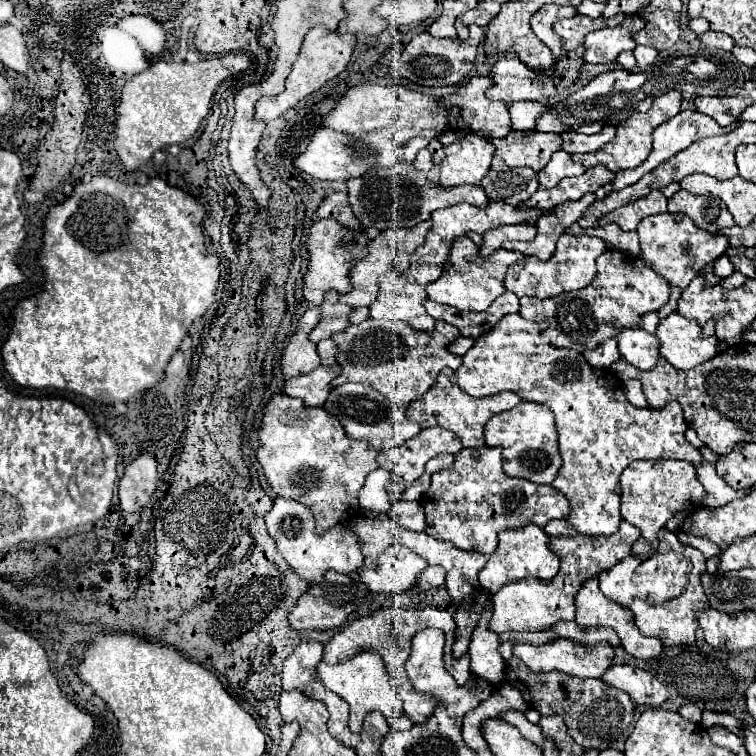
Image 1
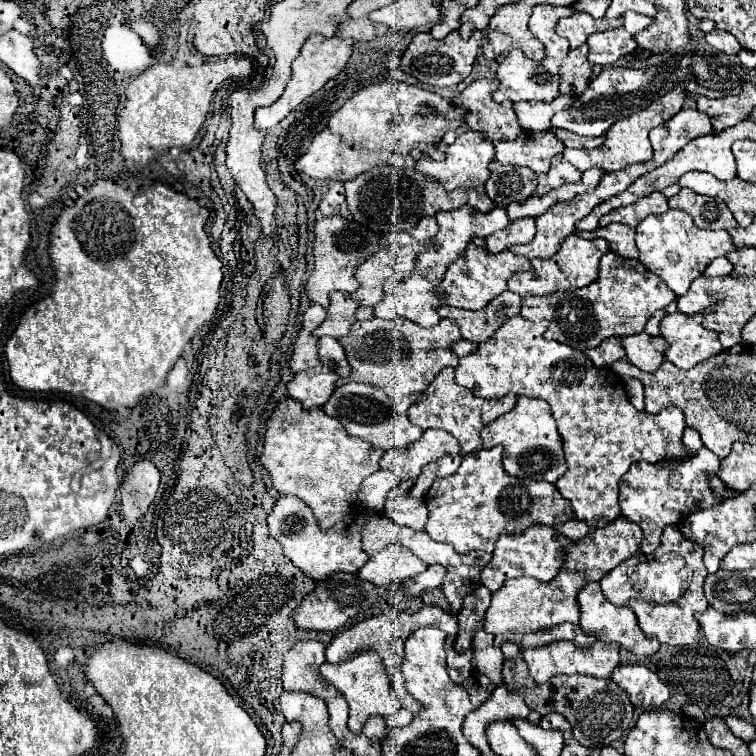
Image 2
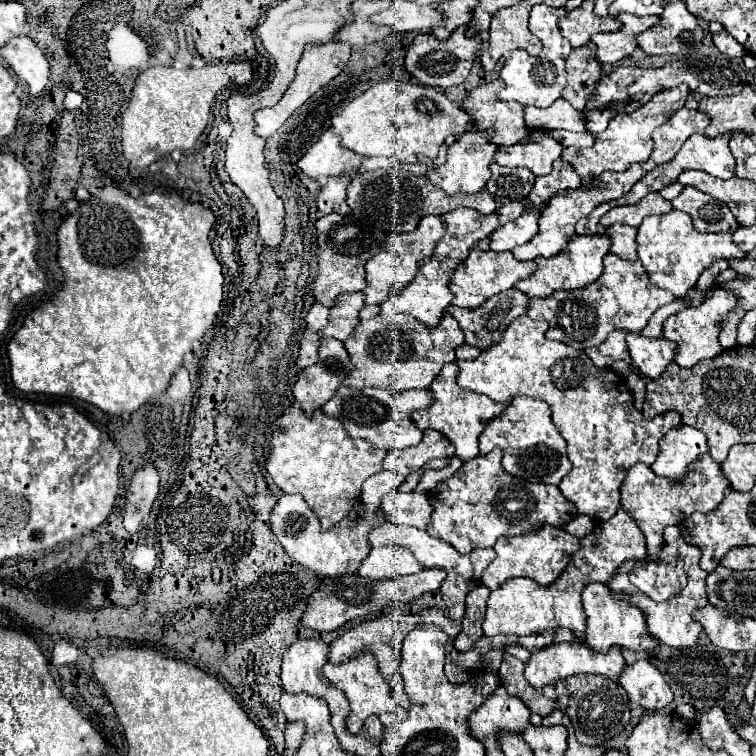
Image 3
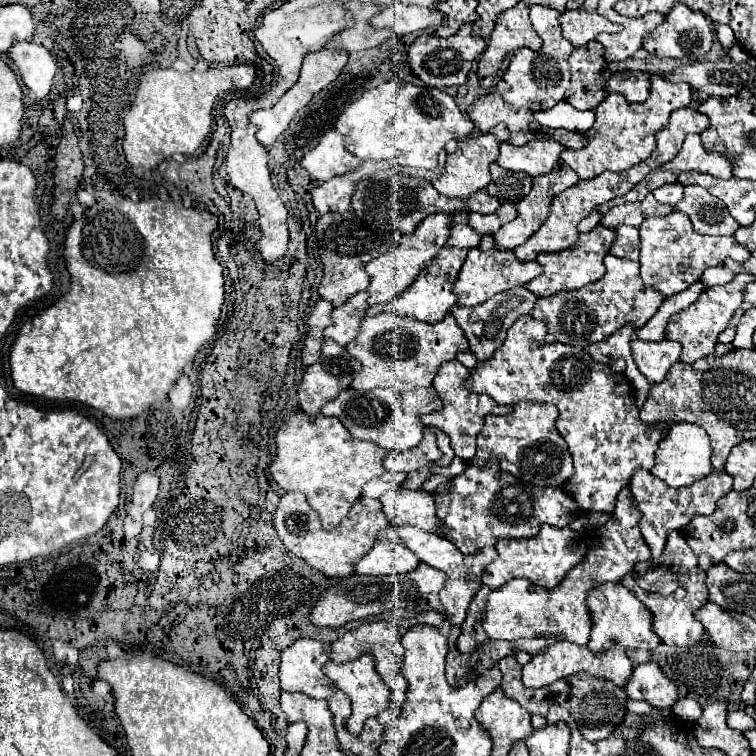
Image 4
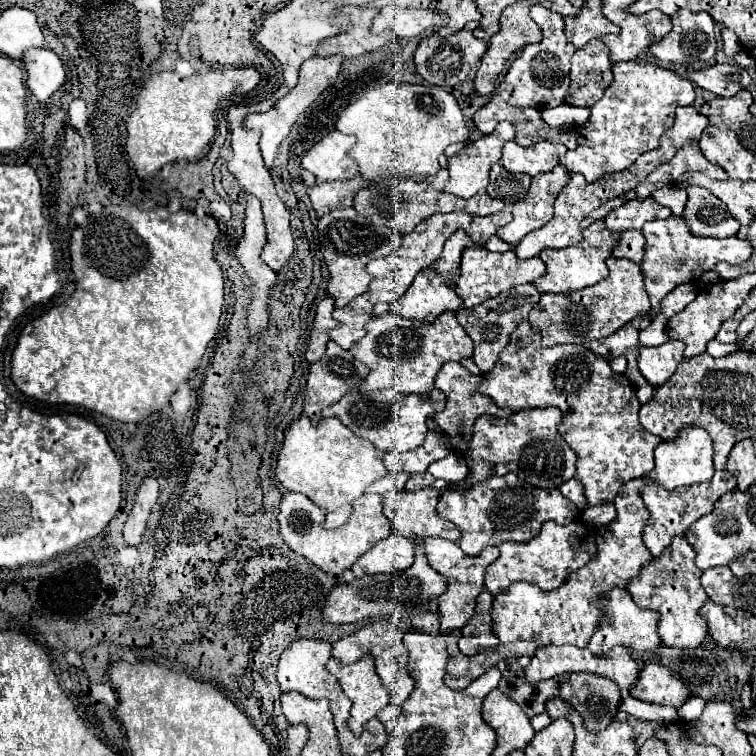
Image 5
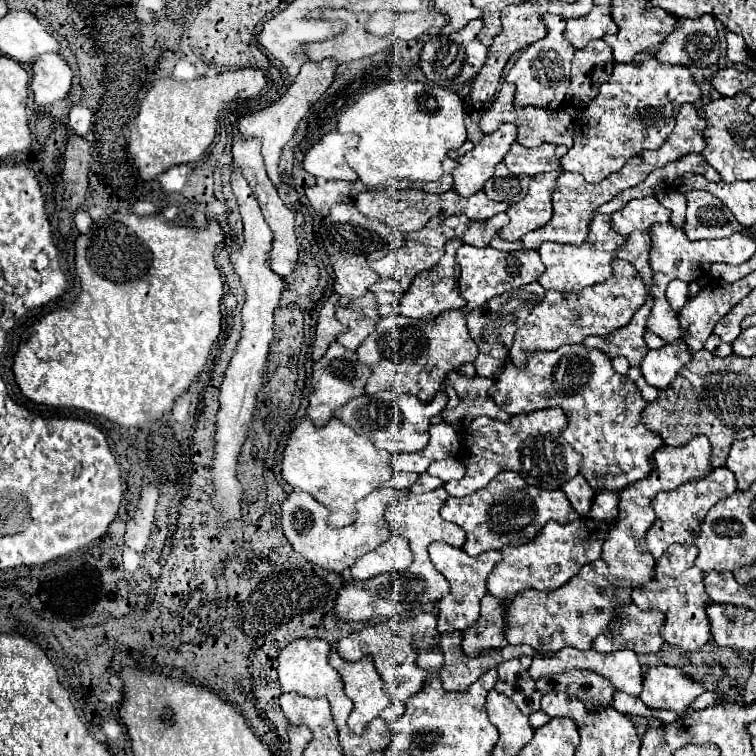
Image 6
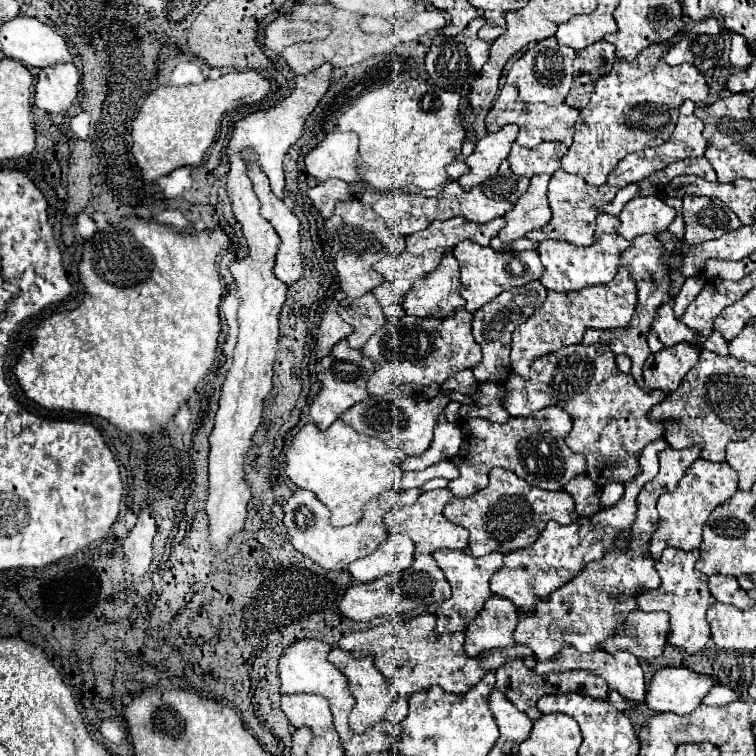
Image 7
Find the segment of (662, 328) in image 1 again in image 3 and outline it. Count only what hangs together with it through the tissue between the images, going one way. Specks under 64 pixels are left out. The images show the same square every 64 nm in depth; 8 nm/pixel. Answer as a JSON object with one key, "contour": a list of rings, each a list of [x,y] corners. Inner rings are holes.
{"contour":[[[718,286],[718,288],[710,290],[710,294],[704,298],[704,302],[700,306],[690,306],[678,314],[672,314],[664,322],[664,338],[678,344],[678,352],[676,352],[676,360],[674,360],[678,366],[692,368],[696,362],[718,356],[722,352],[718,334],[722,330],[722,322],[724,322],[726,314],[732,312],[732,308],[736,308],[736,300],[738,300],[738,296],[732,290]]]}

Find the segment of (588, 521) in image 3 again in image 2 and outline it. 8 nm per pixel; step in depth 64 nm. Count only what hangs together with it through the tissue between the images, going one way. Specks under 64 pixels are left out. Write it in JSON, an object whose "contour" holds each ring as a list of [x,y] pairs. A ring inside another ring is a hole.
{"contour":[[[574,519],[554,527],[558,534],[562,534],[574,541],[584,537],[591,530],[584,521],[577,521]]]}

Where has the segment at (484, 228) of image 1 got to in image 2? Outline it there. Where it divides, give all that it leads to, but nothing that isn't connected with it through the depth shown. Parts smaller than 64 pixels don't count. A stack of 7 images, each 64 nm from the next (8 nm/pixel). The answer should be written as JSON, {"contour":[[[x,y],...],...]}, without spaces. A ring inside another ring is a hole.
{"contour":[[[460,206],[456,210],[438,212],[436,220],[440,224],[440,232],[436,234],[436,240],[432,240],[432,248],[428,248],[428,252],[424,252],[424,256],[418,256],[416,272],[412,272],[412,276],[408,276],[408,280],[394,284],[394,288],[388,288],[384,292],[384,300],[374,306],[376,318],[404,316],[404,318],[408,318],[408,320],[412,320],[424,328],[436,326],[440,322],[440,316],[436,312],[444,304],[444,300],[438,296],[436,288],[444,280],[446,268],[466,252],[466,246],[472,242],[472,238],[476,238],[476,236],[486,238],[492,232],[506,228],[506,224],[510,222],[502,206],[496,206],[488,214],[482,214],[482,212],[474,210],[472,206]]]}

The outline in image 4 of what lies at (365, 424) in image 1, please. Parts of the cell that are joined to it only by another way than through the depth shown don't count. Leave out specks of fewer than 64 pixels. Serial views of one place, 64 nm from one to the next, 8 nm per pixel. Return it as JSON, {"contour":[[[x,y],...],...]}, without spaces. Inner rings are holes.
{"contour":[[[348,388],[340,392],[336,400],[328,402],[322,408],[322,414],[336,416],[346,426],[346,430],[358,440],[374,442],[384,450],[404,452],[418,446],[422,440],[424,424],[420,422],[420,416],[430,414],[438,408],[442,408],[442,402],[436,388],[418,388],[408,392],[396,392],[396,390],[384,390],[384,388],[380,390],[376,388],[370,392],[356,392],[354,388]]]}

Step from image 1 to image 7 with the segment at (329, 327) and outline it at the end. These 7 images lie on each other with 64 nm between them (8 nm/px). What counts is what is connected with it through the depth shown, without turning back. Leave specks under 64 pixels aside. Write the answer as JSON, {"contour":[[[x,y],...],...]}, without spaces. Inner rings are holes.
{"contour":[[[364,294],[360,300],[354,300],[348,308],[338,308],[344,322],[354,328],[354,334],[348,336],[348,344],[352,348],[362,348],[370,336],[386,324],[386,316],[382,306],[372,294]]]}

